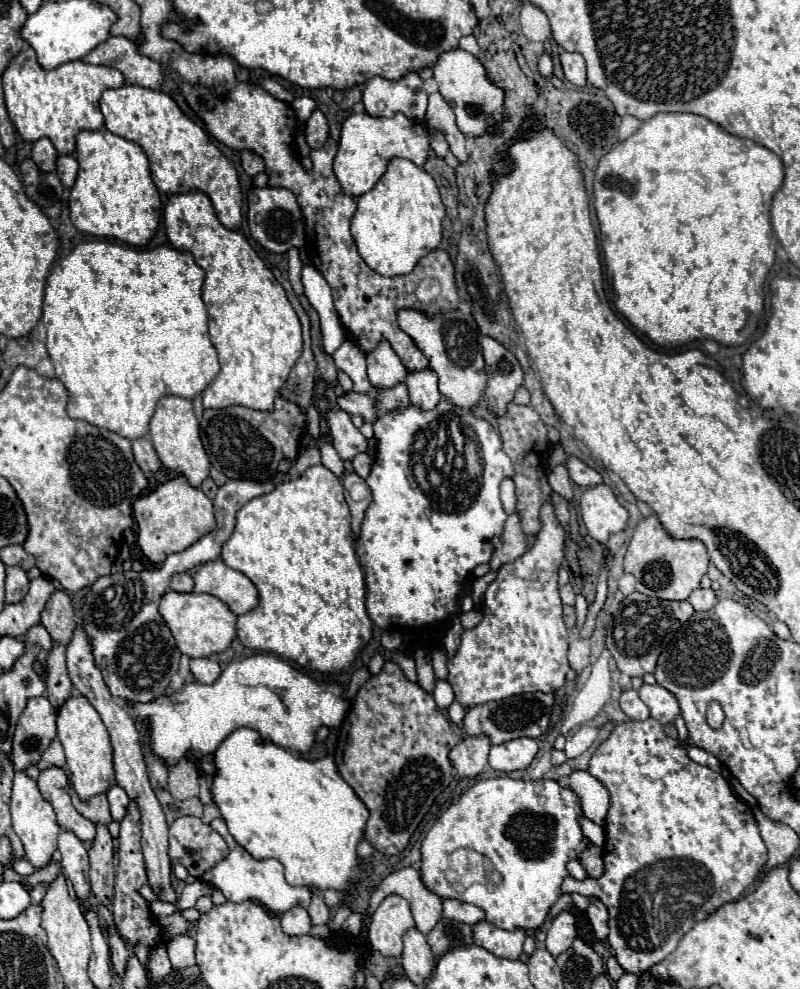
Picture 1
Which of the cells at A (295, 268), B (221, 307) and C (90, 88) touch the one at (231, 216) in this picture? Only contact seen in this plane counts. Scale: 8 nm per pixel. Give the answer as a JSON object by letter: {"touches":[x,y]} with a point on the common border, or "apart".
{"A":"apart","B":{"touches":[212,206]},"C":{"touches":[100,99]}}

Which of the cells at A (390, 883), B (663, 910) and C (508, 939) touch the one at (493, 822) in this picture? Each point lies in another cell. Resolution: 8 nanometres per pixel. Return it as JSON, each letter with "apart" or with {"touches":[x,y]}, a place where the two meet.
{"A":{"touches":[427,886]},"B":{"touches":[561,884]},"C":{"touches":[505,928]}}

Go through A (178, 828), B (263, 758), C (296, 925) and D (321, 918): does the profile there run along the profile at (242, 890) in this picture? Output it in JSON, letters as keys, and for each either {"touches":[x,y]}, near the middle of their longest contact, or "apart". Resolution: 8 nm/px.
{"A":{"touches":[225,845]},"B":{"touches":[263,859]},"C":{"touches":[292,907]},"D":{"touches":[310,900]}}

